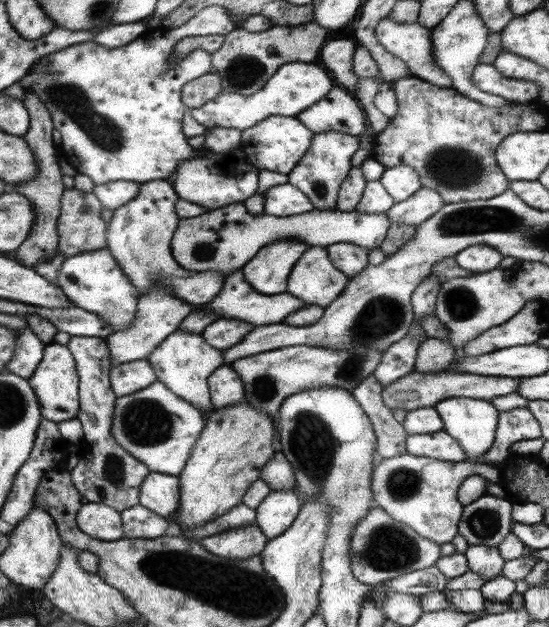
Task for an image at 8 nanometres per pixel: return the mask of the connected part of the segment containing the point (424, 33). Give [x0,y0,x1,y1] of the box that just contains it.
[375,17,451,88]

